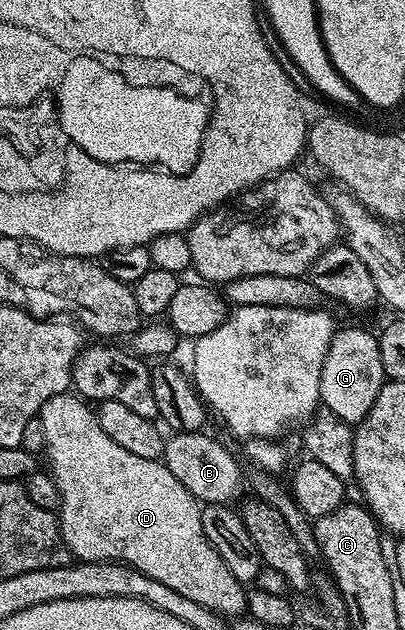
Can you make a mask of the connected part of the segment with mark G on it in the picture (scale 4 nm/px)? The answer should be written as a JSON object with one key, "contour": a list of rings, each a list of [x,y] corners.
{"contour":[[[338,328],[323,359],[323,371],[319,379],[320,404],[352,427],[360,425],[361,420],[369,414],[387,380],[377,338],[376,332],[368,333],[365,329]]]}

